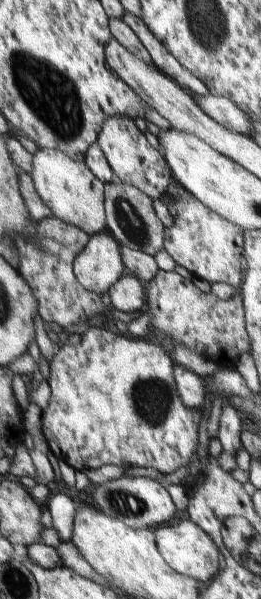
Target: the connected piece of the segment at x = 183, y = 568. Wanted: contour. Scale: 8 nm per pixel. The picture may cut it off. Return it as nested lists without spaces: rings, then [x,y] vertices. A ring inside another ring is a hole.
[[[190,519],[178,521],[176,525],[160,525],[160,527],[152,527],[152,535],[156,539],[156,549],[160,551],[160,557],[164,557],[164,561],[172,567],[172,571],[192,577],[198,583],[208,583],[218,567],[220,567],[220,553],[218,547],[214,545],[214,541],[210,539],[210,535],[206,535],[198,525],[194,525]]]

